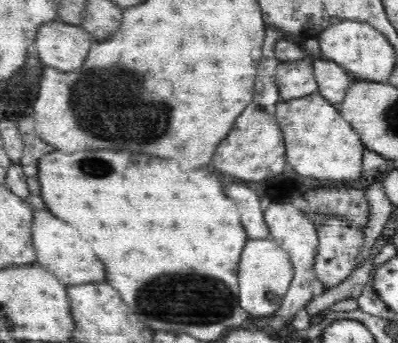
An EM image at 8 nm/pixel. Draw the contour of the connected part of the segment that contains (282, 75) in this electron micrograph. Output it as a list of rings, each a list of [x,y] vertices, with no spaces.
[[[307,56],[279,62],[276,82],[280,100],[304,97],[318,92],[312,60]]]

